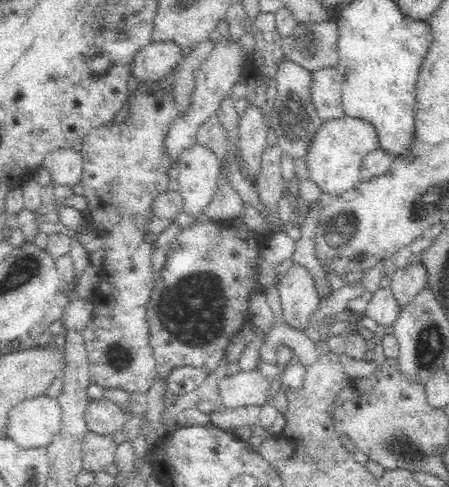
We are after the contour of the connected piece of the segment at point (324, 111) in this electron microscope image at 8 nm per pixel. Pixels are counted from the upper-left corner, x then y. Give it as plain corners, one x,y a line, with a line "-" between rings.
338,67
313,70
312,95
318,113
325,121
345,115
342,103
342,76

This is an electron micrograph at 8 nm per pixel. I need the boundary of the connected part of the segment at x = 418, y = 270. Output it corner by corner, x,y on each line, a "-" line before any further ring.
420,259
418,262
410,262
402,268
397,268
389,285
398,301
404,306
422,288
422,285
427,281
427,276
426,262

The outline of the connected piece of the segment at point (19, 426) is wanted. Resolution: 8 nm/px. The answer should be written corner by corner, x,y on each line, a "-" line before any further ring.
44,393
22,399
10,410
5,433
23,447
48,446
60,432
62,407

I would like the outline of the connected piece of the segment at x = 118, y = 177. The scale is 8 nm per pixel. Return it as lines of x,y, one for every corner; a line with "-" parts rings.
165,78
162,79
144,79
138,80
136,88
130,90
126,95
126,114
118,115
123,116
122,120
111,120
108,123
104,123
100,126
92,126
88,132
80,139
82,143
81,155
84,159
83,162
83,173
80,177
79,184
82,185
82,196
86,200
86,210
81,212
83,216
85,227
89,230
89,236
96,237
100,240
100,250
102,250
102,263
97,264
99,274
101,275
101,284
98,288
97,295
93,298
93,302
96,305
95,314
92,321
86,326
82,337
84,341
84,347
86,349
86,356
88,357
89,367
89,382
91,384
100,384
104,389
118,389
130,392
134,389
140,389
140,391
146,392
155,380
155,368
153,359
153,350
149,343
150,329
147,321
147,310
152,298
152,293
155,285
158,283
157,279
153,275
152,270
152,256
155,250
155,242
148,242
148,234
152,232
150,230
150,224
154,222
156,217
156,209
154,209
154,202
157,201
158,196
162,194
167,194
171,189
170,176
168,175
168,170
177,166
176,157
174,153
168,150
168,145
166,145
166,134
169,133
170,128
174,125
174,122
181,117
181,112
177,107
177,102
175,99
175,94
173,91
173,85
169,82
165,82

